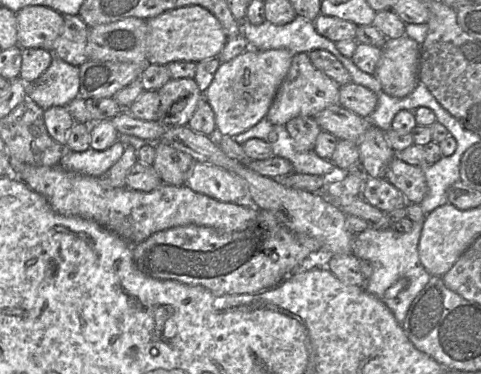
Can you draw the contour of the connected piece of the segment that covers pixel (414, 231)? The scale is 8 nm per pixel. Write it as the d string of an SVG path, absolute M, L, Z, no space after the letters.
M424 220L414 222L408 233L400 233L392 228L376 229L369 227L355 236L352 254L359 259L368 260L373 266L373 274L367 279L365 289L374 295L393 313L398 323L403 323L410 304L427 285L431 275L422 265L418 244Z

